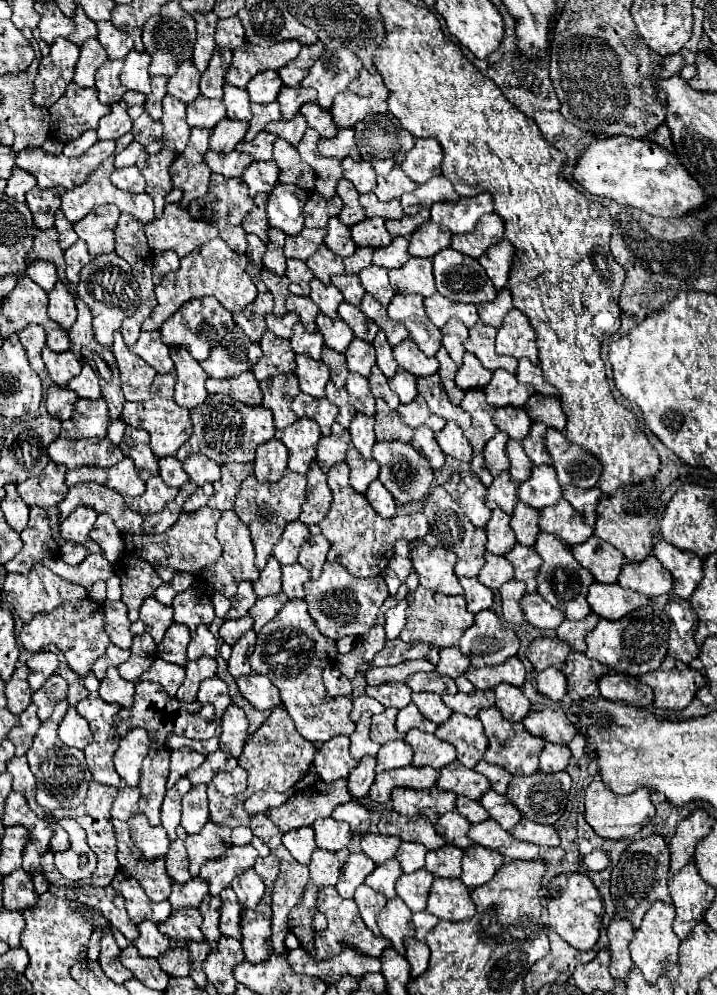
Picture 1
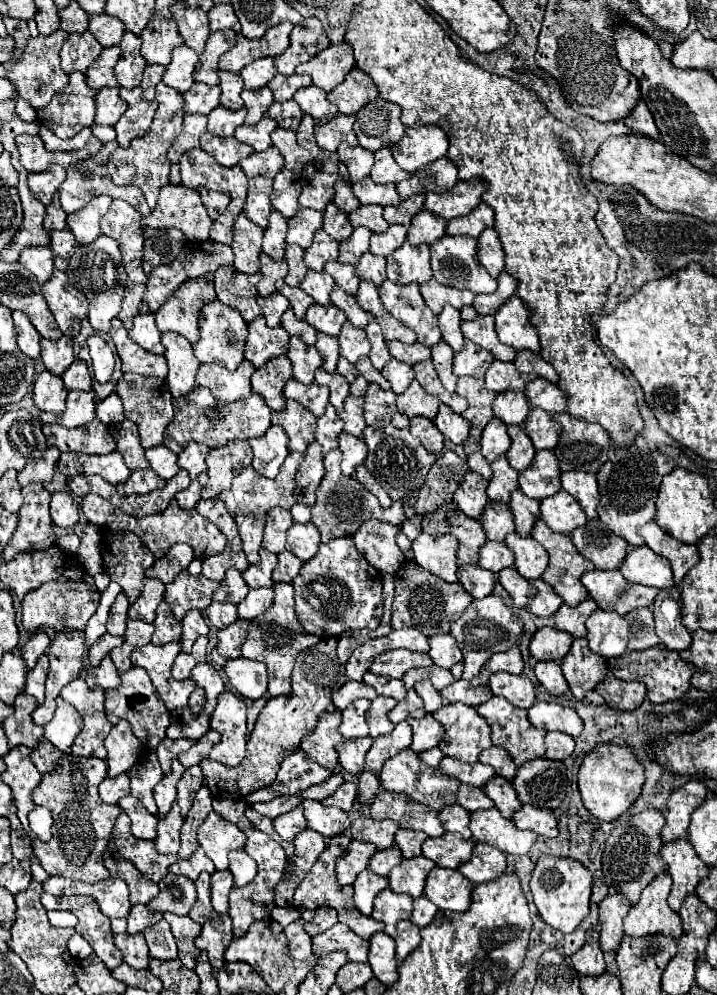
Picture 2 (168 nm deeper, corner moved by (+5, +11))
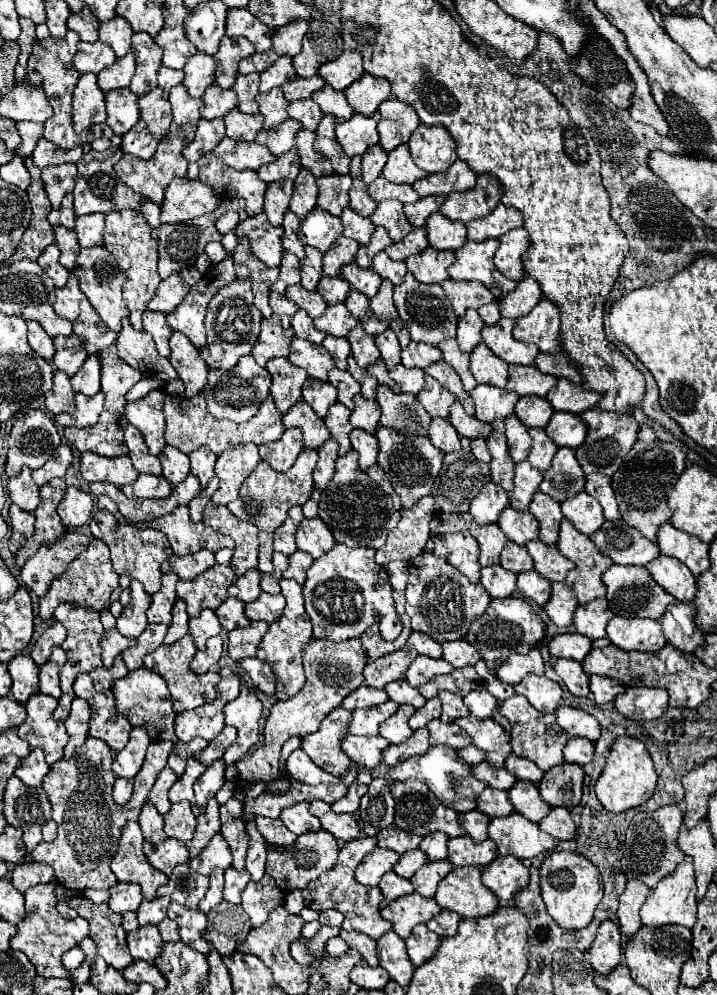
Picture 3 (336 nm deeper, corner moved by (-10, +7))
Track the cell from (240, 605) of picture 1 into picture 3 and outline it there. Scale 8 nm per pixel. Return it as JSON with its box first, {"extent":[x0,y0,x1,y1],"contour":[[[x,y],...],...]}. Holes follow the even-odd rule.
{"extent":[228,569,262,603],"contour":[[[248,569],[248,573],[234,581],[234,585],[228,589],[228,595],[238,597],[244,603],[254,601],[260,595],[260,577],[262,573],[258,569]]]}

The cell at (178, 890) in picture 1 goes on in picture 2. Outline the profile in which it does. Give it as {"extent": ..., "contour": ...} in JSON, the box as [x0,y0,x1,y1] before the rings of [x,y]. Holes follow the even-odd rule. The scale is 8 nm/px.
{"extent":[169,847,215,881],"contour":[[[199,847],[189,859],[179,859],[177,863],[173,863],[169,867],[169,873],[173,875],[183,875],[183,877],[189,877],[191,881],[195,881],[199,877],[199,873],[213,873],[215,867],[213,867],[213,861],[205,855],[205,851]]]}

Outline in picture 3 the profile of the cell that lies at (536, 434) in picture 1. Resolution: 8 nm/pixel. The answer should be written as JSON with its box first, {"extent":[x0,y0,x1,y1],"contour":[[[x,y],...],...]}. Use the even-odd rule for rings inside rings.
{"extent":[546,413,588,449],"contour":[[[554,413],[550,423],[546,425],[546,435],[558,447],[572,447],[576,449],[586,437],[588,425],[584,425],[580,415],[574,413]]]}

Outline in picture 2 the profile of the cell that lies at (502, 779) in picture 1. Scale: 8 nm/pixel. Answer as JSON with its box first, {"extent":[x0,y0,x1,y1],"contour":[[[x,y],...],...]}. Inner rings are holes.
{"extent":[479,747,517,779],"contour":[[[489,747],[489,749],[485,749],[479,755],[479,761],[485,763],[485,765],[491,765],[495,769],[495,773],[501,775],[501,777],[505,777],[505,779],[513,779],[515,771],[517,771],[515,763],[507,755],[507,751],[501,749],[501,747]]]}

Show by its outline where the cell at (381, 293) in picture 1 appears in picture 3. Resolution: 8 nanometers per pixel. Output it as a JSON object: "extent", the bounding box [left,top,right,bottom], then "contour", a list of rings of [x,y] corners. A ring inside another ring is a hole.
{"extent":[372,251,406,285],"contour":[[[380,251],[380,253],[374,257],[372,267],[374,267],[374,271],[376,271],[382,279],[390,279],[394,285],[400,285],[400,283],[404,281],[406,263],[402,263],[402,261],[392,261],[384,251]]]}

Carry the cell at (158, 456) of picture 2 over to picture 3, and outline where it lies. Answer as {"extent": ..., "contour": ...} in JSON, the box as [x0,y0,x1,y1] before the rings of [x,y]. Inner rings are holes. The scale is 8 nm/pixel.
{"extent":[158,445,190,485],"contour":[[[166,445],[160,453],[158,453],[160,465],[162,465],[162,475],[164,479],[168,479],[172,485],[180,483],[186,479],[186,475],[190,473],[190,463],[188,457],[184,453],[180,453],[180,449]]]}

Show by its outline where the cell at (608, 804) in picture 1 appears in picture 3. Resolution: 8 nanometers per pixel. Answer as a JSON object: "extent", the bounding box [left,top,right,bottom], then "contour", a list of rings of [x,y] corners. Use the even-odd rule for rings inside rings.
{"extent":[596,737,656,813],"contour":[[[618,737],[610,747],[604,771],[596,783],[596,795],[608,811],[622,813],[646,803],[656,789],[656,779],[654,763],[646,751],[646,745],[636,737]]]}

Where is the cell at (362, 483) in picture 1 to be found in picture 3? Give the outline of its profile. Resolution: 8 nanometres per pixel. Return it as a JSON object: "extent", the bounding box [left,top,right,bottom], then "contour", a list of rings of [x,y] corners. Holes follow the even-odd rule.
{"extent":[350,429,378,471],"contour":[[[352,429],[350,433],[350,441],[352,441],[352,449],[358,451],[360,459],[360,469],[366,471],[370,465],[376,463],[376,455],[378,455],[378,441],[374,435],[364,433],[362,429]]]}

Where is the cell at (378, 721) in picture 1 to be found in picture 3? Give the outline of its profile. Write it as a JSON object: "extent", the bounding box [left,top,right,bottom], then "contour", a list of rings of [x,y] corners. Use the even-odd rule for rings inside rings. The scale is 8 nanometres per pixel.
{"extent":[380,705,416,743],"contour":[[[400,705],[400,709],[380,725],[380,735],[386,737],[390,743],[402,743],[402,741],[406,741],[414,733],[410,729],[410,725],[408,725],[408,719],[414,713],[416,713],[414,707]]]}

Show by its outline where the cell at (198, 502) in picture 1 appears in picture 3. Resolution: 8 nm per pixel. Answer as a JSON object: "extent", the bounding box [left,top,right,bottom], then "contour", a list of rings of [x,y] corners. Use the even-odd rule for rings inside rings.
{"extent":[188,497,206,523],"contour":[[[196,497],[196,499],[192,499],[192,501],[188,503],[188,507],[190,507],[190,517],[192,517],[192,521],[194,521],[194,523],[200,523],[200,521],[202,521],[202,511],[204,511],[204,507],[206,507],[206,501],[200,499],[200,497]]]}

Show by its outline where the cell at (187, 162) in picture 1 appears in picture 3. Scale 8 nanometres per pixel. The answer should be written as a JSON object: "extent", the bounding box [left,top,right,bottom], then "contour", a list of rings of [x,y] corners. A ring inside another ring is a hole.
{"extent":[182,119,224,163],"contour":[[[200,119],[198,121],[198,129],[196,129],[196,137],[194,141],[182,151],[186,161],[196,163],[202,155],[210,153],[224,137],[224,119]]]}

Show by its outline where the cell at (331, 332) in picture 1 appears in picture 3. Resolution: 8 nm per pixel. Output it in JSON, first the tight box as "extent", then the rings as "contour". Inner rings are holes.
{"extent":[314,303,358,337],"contour":[[[338,303],[338,305],[326,307],[326,313],[322,317],[314,319],[314,325],[316,325],[316,329],[320,329],[328,335],[346,337],[348,331],[358,325],[358,321],[350,315],[350,311],[346,309],[344,303]]]}

